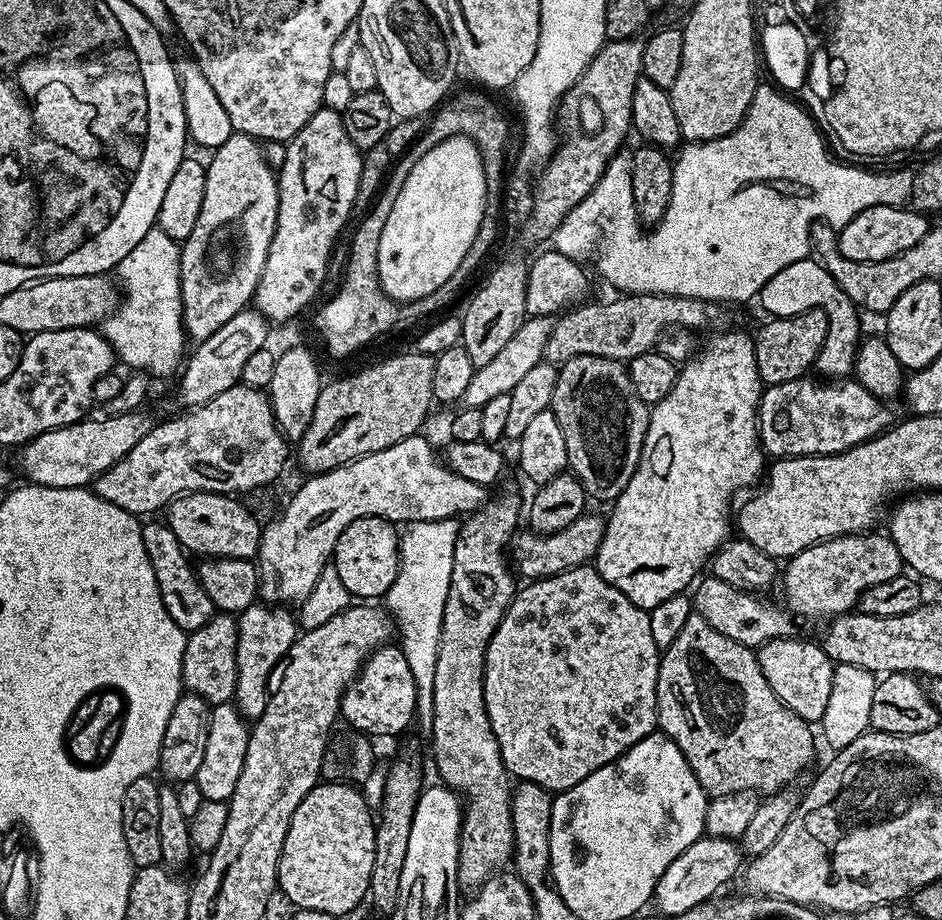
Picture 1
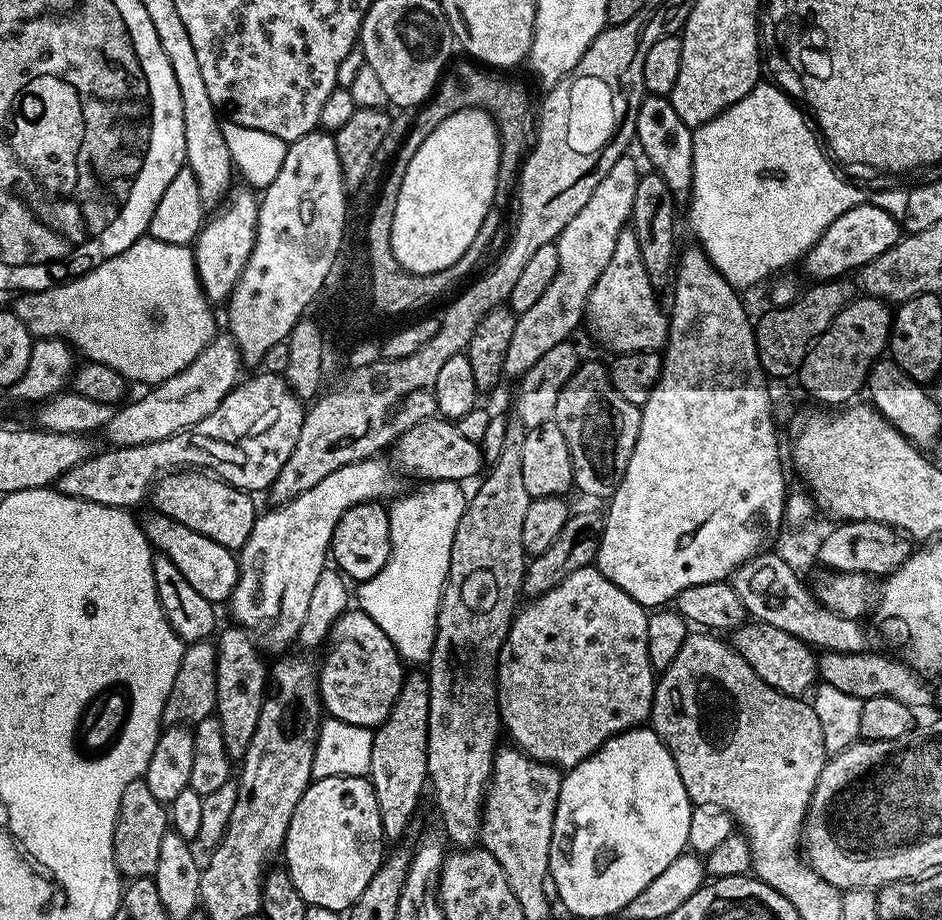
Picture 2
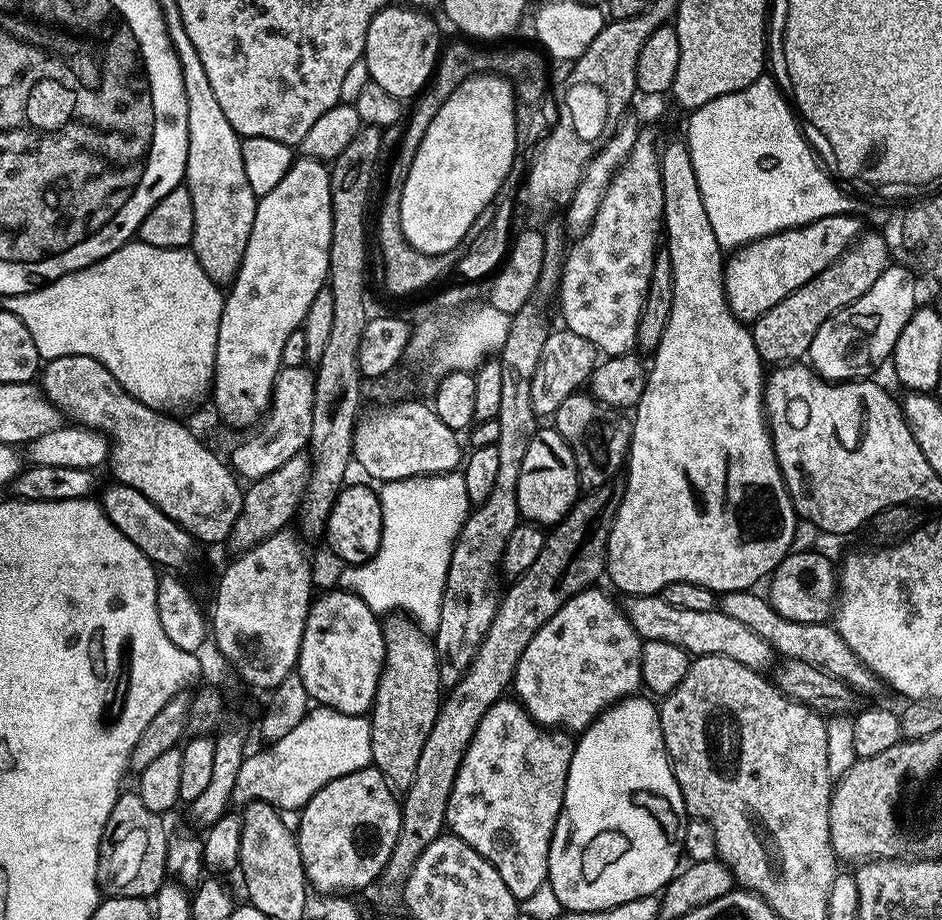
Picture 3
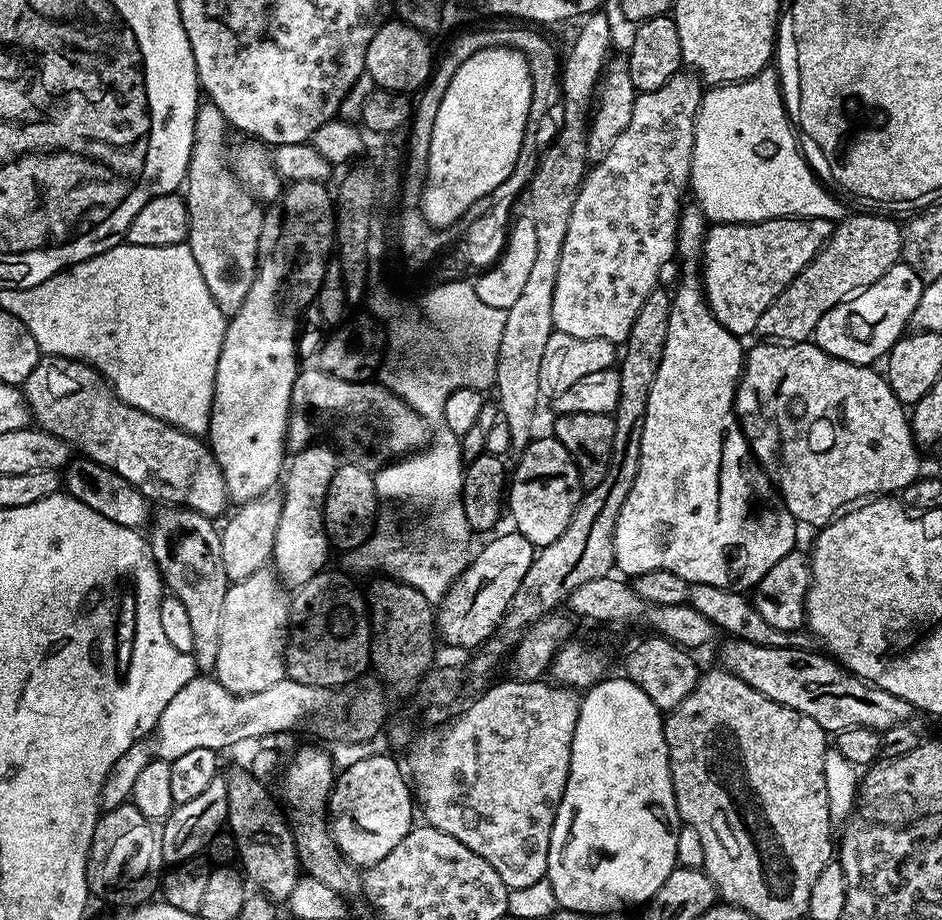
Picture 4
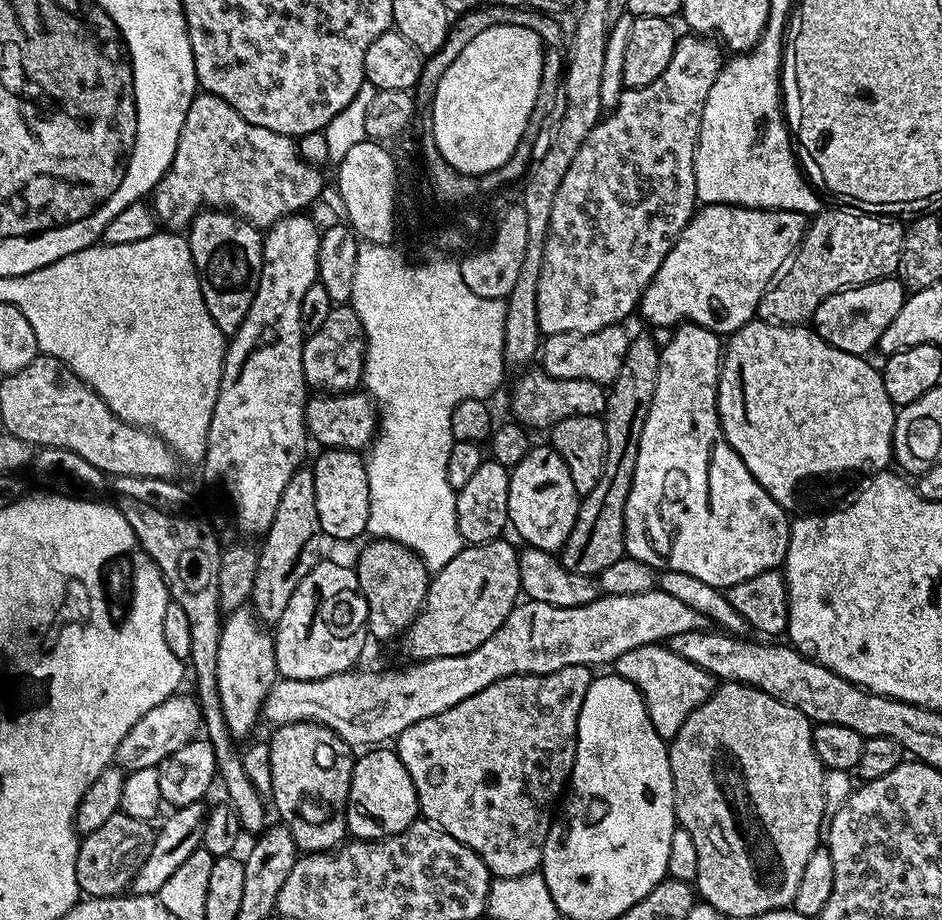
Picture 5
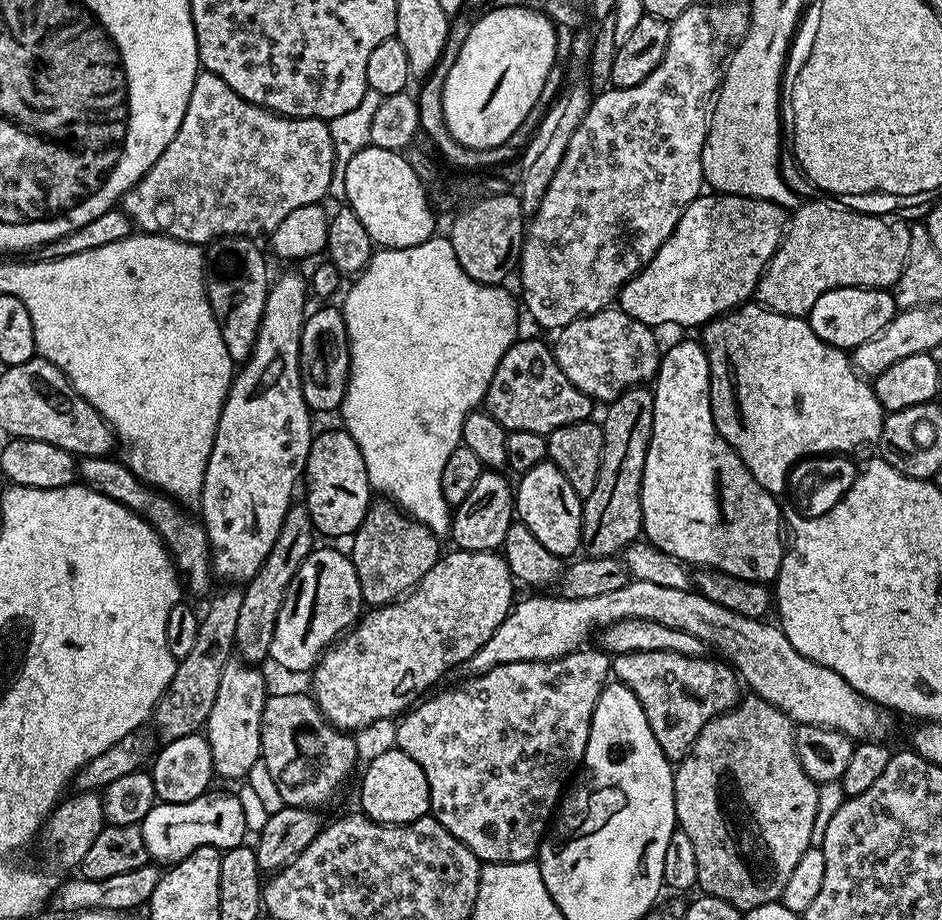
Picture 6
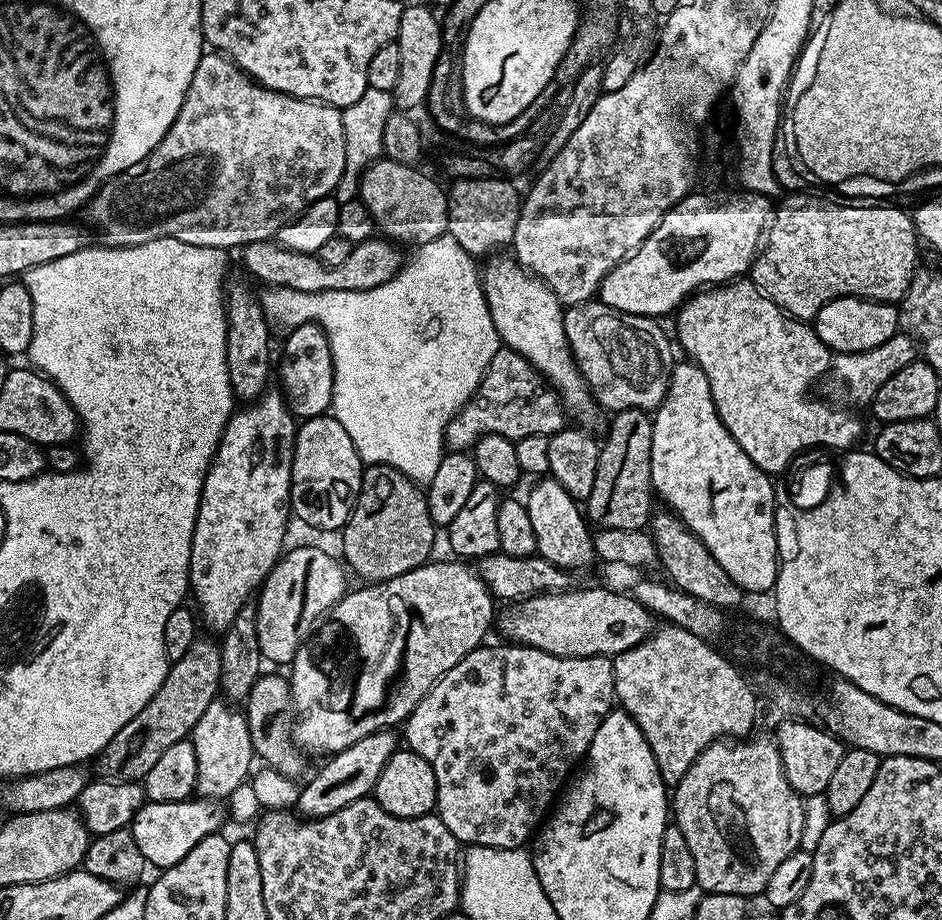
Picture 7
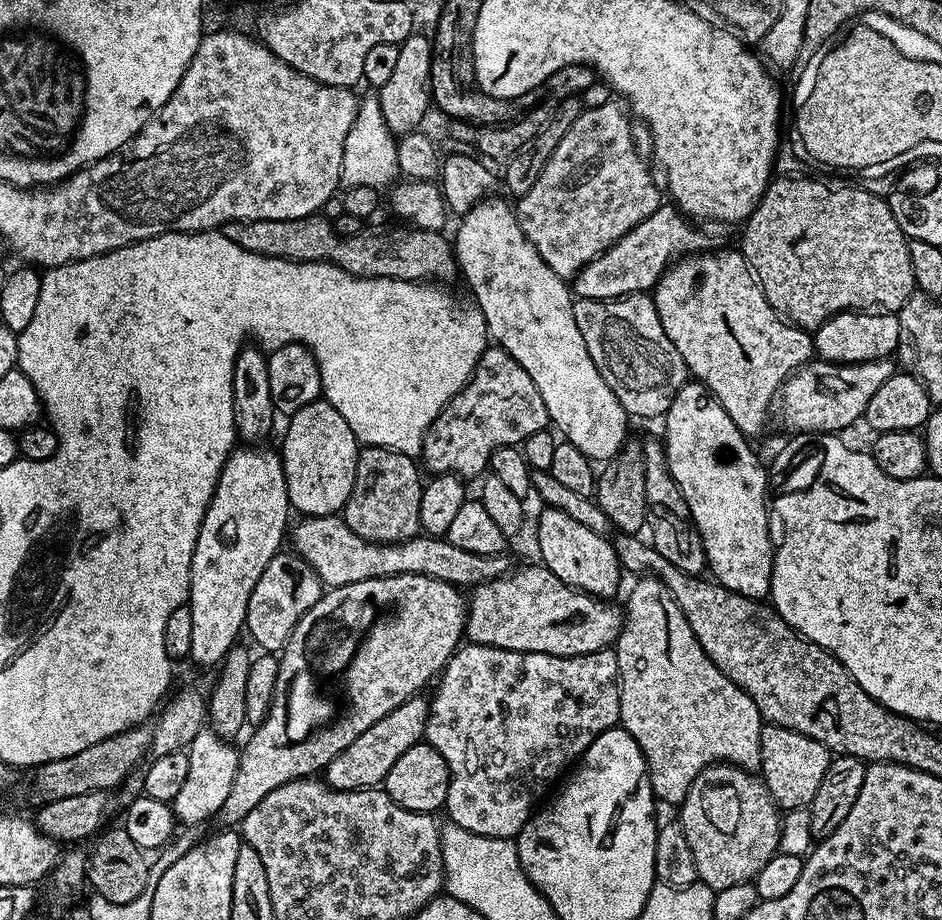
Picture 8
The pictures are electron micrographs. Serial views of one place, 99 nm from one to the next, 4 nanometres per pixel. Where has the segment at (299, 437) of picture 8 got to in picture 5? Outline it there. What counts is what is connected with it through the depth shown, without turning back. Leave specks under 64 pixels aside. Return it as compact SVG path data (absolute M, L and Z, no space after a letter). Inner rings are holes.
M324 448L316 464L311 465L314 474L314 498L318 502L318 522L325 537L333 536L336 540L352 540L355 536L364 536L368 527L368 465L359 451L351 448Z

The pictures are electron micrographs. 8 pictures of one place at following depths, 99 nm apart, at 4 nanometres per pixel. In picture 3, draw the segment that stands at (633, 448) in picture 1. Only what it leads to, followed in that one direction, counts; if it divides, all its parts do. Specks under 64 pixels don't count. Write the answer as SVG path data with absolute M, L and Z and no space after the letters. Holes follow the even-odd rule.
M587 391L571 392L554 413L554 427L558 434L562 434L566 446L570 446L570 454L574 454L581 489L601 488L613 479L612 475L619 468L621 471L625 467L632 425L621 409L606 406Z

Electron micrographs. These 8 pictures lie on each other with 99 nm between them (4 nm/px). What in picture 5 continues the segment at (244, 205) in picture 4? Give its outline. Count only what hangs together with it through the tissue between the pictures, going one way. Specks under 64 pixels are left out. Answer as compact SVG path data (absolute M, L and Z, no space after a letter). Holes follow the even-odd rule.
M201 210L188 225L186 239L200 279L206 310L210 318L214 318L214 326L218 326L220 333L231 338L242 326L258 290L264 257L261 229L227 210Z

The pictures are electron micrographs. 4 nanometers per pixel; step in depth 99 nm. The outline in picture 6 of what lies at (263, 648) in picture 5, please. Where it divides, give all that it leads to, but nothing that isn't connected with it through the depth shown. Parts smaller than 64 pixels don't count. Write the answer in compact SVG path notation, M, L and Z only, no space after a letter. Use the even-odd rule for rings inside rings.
M230 662L222 670L222 682L218 682L218 698L214 698L214 710L210 710L206 725L206 735L210 754L212 755L212 771L224 780L243 781L254 762L260 758L260 731L262 730L262 710L268 701L270 689L264 685L264 676L259 667L243 662Z

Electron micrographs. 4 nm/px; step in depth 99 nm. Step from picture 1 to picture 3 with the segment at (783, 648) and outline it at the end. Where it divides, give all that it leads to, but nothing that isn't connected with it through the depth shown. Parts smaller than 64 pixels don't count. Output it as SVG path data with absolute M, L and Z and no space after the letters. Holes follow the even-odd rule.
M625 595L622 607L628 621L640 635L641 641L670 642L687 652L689 657L725 656L734 658L734 662L742 662L742 666L750 666L755 672L763 673L764 668L773 667L774 653L770 642L756 634L750 626L742 626L725 612L710 610L686 610L682 606L670 606L663 595L630 596Z

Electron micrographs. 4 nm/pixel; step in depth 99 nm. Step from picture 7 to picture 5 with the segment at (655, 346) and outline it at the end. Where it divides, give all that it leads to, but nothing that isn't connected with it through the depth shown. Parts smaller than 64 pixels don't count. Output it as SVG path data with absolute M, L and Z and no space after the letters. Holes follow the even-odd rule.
M611 324L602 330L594 330L590 334L577 332L554 334L543 341L538 360L546 374L559 380L582 378L608 386L622 370L629 339L630 332L620 324Z

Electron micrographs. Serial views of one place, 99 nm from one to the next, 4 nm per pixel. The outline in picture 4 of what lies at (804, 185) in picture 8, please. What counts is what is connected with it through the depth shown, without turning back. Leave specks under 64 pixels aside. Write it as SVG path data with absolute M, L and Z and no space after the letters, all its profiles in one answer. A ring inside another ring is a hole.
M884 214L868 215L872 216L849 215L833 227L832 237L826 241L823 250L788 283L786 290L782 290L774 302L770 302L770 306L766 306L766 314L758 318L757 337L768 342L790 344L807 341L815 333L826 310L878 282L878 278L888 273L890 266L898 263L901 225L887 220L892 218Z

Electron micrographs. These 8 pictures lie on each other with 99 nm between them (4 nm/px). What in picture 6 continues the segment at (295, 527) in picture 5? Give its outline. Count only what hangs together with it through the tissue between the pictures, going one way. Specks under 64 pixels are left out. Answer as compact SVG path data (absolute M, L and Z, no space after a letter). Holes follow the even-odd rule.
M300 502L293 503L282 522L282 530L278 530L278 538L274 538L274 550L266 554L266 562L262 562L258 574L254 574L254 578L242 588L242 607L238 610L238 630L234 630L234 638L235 651L243 663L260 666L263 665L263 660L269 659L270 642L274 642L274 622L278 622L278 610L282 610L282 598L286 598L286 590L294 574L298 574L298 566L302 566L304 559L312 553L314 547L312 536L314 537L314 529L307 507Z

